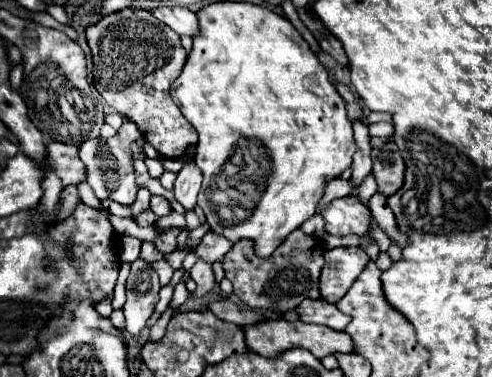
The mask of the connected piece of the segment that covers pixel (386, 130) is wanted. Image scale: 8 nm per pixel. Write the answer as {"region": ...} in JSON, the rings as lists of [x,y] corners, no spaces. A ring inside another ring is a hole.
{"region":[[[388,122],[370,124],[370,134],[380,136],[380,138],[392,138],[392,124],[388,124]]]}

